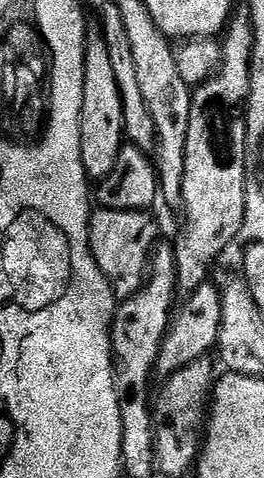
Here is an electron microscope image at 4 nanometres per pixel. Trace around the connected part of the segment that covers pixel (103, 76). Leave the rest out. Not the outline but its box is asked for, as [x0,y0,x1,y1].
[80,44,126,179]

